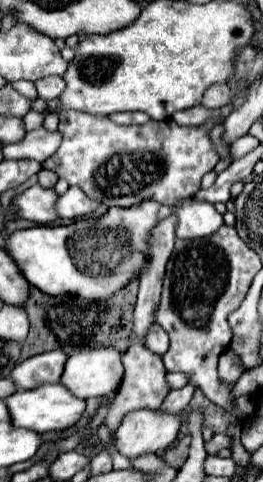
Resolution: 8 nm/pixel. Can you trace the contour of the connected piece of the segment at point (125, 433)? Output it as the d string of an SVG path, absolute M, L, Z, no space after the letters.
M137 409L123 417L123 425L119 425L115 433L115 447L121 455L135 459L145 453L155 453L165 447L169 447L181 427L181 413L167 413L167 411L149 411L149 409Z

